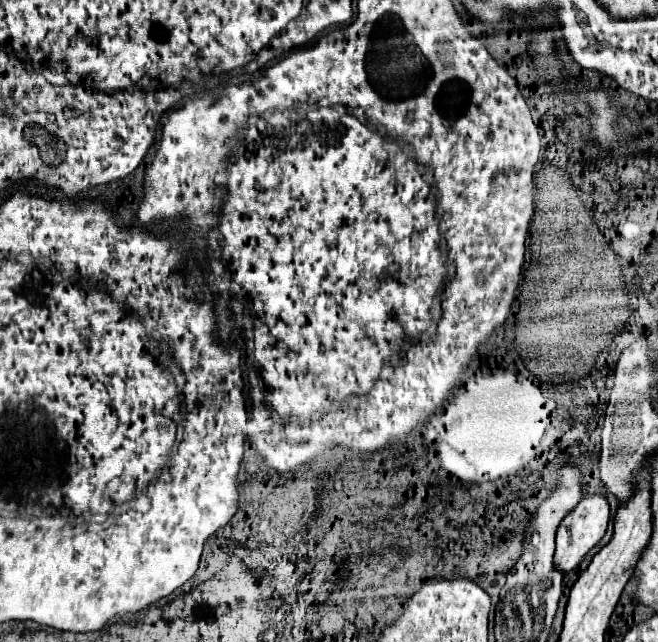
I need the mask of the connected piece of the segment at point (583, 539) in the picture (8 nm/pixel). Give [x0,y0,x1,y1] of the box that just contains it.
[554,493,610,573]

